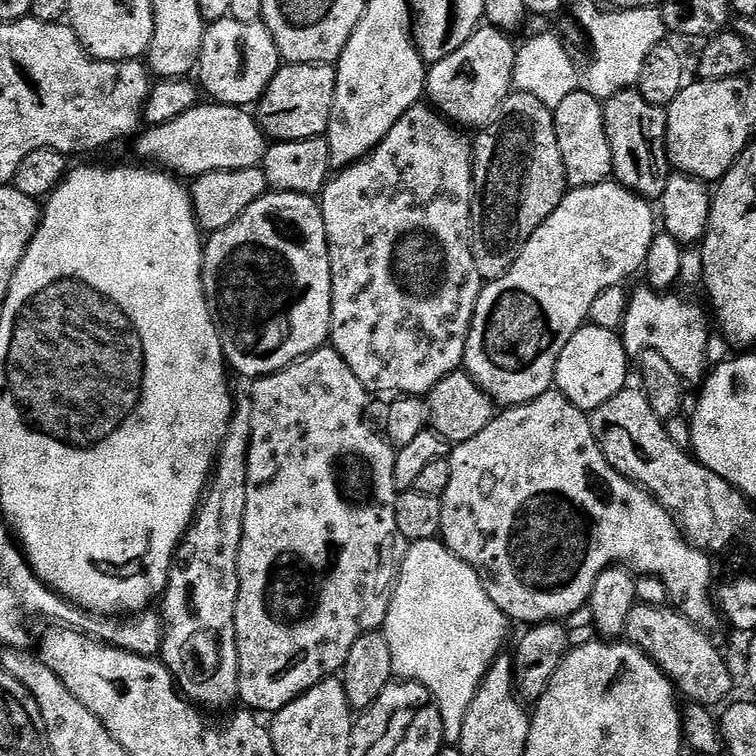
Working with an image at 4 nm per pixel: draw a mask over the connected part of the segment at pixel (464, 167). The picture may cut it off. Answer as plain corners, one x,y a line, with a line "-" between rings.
428,106
411,108
387,134
384,141
376,145
362,160
339,169
340,172
325,183
318,196
320,213
324,219
326,238
328,239
328,257
332,275
332,330
331,347
350,366
354,378
362,382
369,393
396,392
400,396
423,397
432,391
432,387
442,378
457,371
464,363
464,347
470,330
474,306
480,297
482,281
478,266
474,262
474,248
468,245
468,219
474,216
474,193
472,191
472,161
474,144
463,136
459,127
453,126
439,112

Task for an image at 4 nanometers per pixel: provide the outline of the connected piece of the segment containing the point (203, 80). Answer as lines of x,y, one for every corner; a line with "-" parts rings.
225,18
211,21
205,27
198,61
198,84
212,95
209,97
215,103
255,105
281,66
280,52
263,22
238,22

